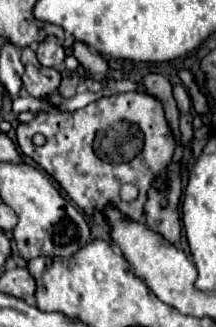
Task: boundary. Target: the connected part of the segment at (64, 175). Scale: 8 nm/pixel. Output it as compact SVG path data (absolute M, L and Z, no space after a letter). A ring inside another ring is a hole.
M123 92L107 98L99 98L87 104L81 110L71 114L67 112L39 112L29 124L17 126L17 142L25 156L33 158L51 178L59 182L59 186L67 192L67 196L87 214L97 216L105 214L107 206L115 206L127 220L141 222L143 220L143 200L147 198L147 188L155 178L155 172L169 164L175 152L175 136L165 120L163 104L147 92ZM35 134L43 134L47 138L45 146L35 146L31 138ZM123 184L135 184L139 188L137 200L131 204L119 198L119 188Z

